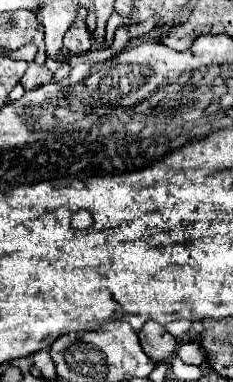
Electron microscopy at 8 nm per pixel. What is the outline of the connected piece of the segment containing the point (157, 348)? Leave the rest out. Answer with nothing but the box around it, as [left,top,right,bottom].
[138,320,176,364]

